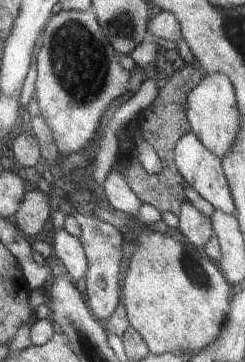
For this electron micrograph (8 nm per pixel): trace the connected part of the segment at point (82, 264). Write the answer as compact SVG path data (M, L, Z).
M64 228L54 230L55 255L62 261L67 275L74 282L82 277L87 279L89 263L81 238L70 235Z

